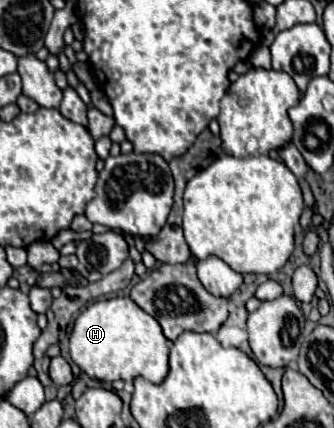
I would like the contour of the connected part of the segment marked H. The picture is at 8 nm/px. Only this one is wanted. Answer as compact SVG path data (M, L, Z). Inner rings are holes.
M130 297L100 299L88 305L74 321L70 357L90 379L106 383L116 379L132 381L138 375L152 383L160 383L168 375L168 339L160 323L142 311Z

